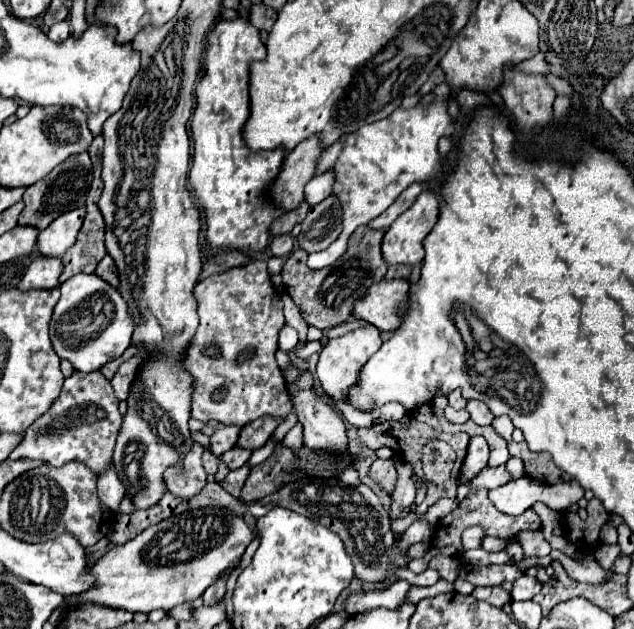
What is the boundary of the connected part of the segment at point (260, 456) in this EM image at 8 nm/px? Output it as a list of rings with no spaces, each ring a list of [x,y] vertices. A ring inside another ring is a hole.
[[[275,440],[267,441],[263,447],[252,452],[252,455],[248,461],[250,468],[263,463],[269,456],[271,456],[277,444],[278,443]]]

